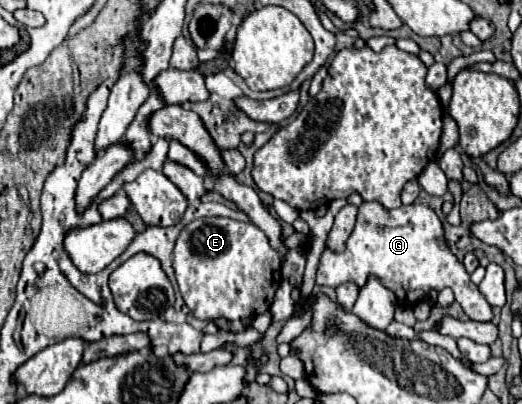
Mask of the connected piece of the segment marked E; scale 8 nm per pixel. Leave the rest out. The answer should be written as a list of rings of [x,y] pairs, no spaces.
[[[201,218],[191,222],[179,236],[173,250],[173,268],[179,292],[189,310],[199,320],[249,320],[271,308],[275,290],[281,284],[281,260],[269,246],[267,236],[253,222],[239,222],[231,218]]]

